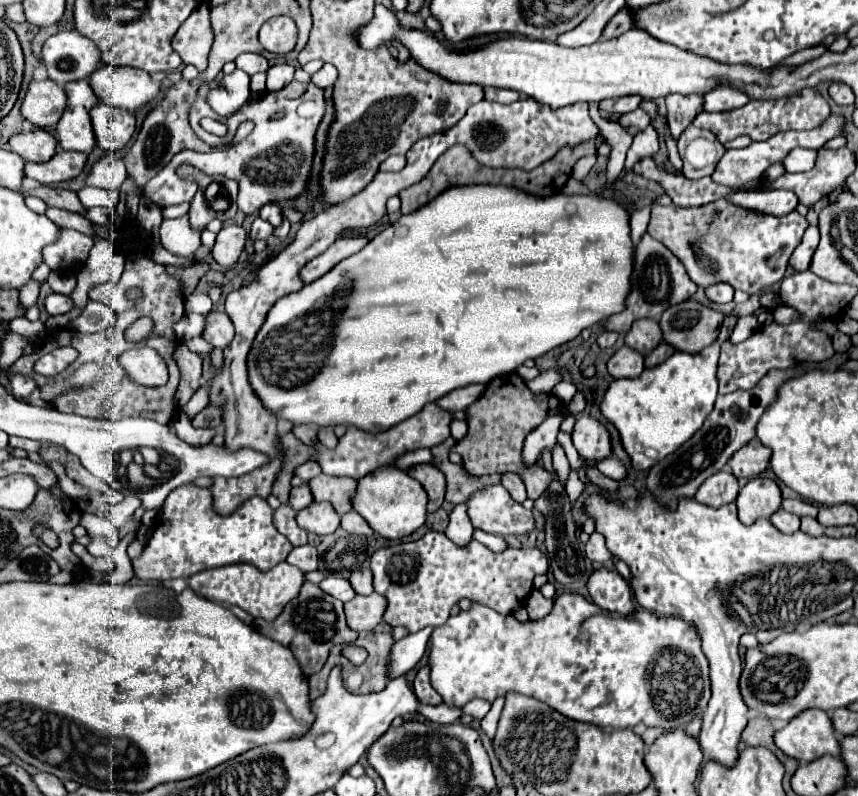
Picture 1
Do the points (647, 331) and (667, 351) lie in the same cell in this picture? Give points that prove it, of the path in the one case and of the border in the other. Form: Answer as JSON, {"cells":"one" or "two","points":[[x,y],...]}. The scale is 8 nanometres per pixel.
{"cells":"two","points":[[645,357],[652,350],[654,350],[654,348],[656,348],[658,344],[661,344],[663,341]]}

